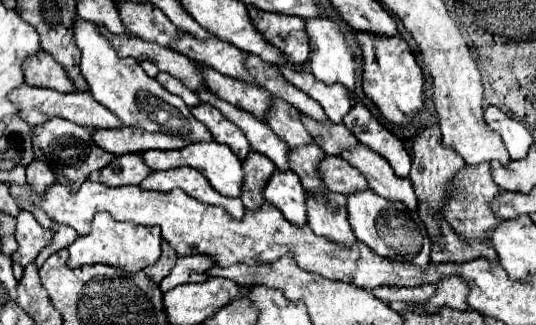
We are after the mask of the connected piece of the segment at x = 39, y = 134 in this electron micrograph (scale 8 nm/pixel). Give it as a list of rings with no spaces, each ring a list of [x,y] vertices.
[[[53,117],[47,123],[35,125],[31,141],[33,141],[35,159],[41,159],[41,153],[43,153],[43,161],[47,161],[47,165],[55,173],[57,183],[65,183],[65,185],[67,183],[69,185],[81,185],[89,177],[89,173],[99,171],[113,161],[113,155],[109,155],[107,151],[103,151],[101,147],[97,147],[93,143],[89,127],[75,125],[75,123],[65,121],[61,117]]]

